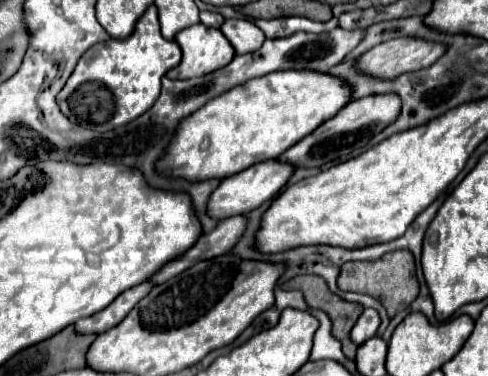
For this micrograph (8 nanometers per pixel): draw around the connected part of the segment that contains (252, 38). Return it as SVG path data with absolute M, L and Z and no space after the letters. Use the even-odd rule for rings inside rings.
M226 19L220 31L232 43L236 55L254 53L264 43L264 33L250 19Z

